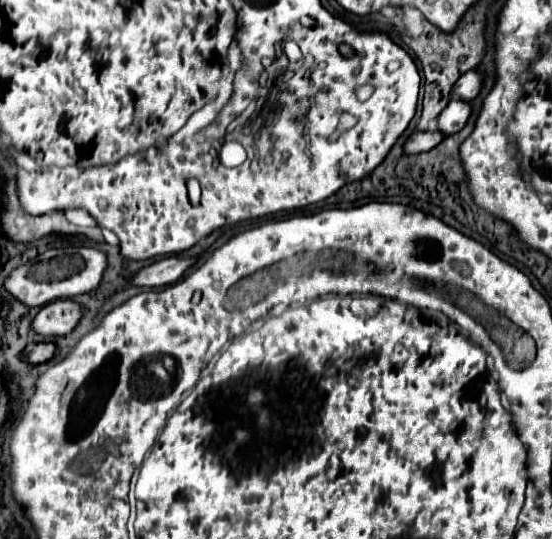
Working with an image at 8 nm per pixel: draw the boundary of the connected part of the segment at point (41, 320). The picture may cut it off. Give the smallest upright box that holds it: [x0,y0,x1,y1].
[31,301,81,337]

